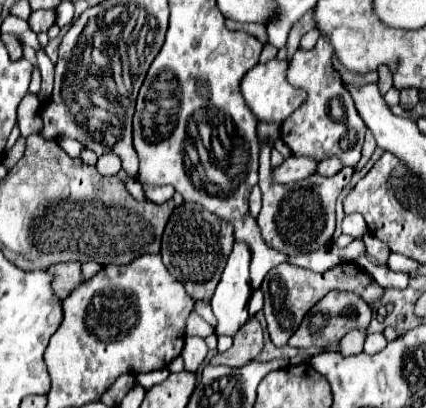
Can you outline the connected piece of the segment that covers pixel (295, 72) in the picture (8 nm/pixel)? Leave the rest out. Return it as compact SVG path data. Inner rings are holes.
M321 37L315 49L297 51L289 61L287 81L297 89L305 89L307 99L283 121L281 139L293 155L311 157L315 161L321 161L325 157L339 157L343 165L355 167L361 157L365 123L363 119L359 119L359 113L355 111L355 101L351 99L347 87L343 87L343 79L331 63L331 53L331 43Z

